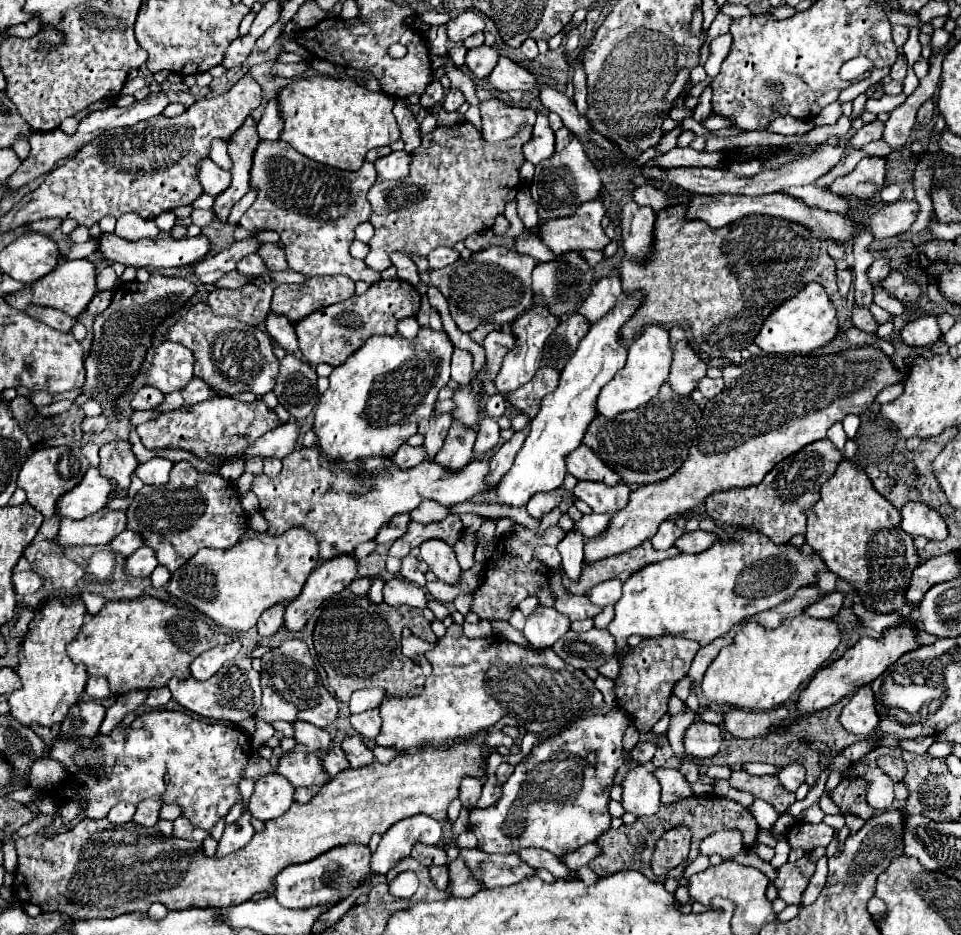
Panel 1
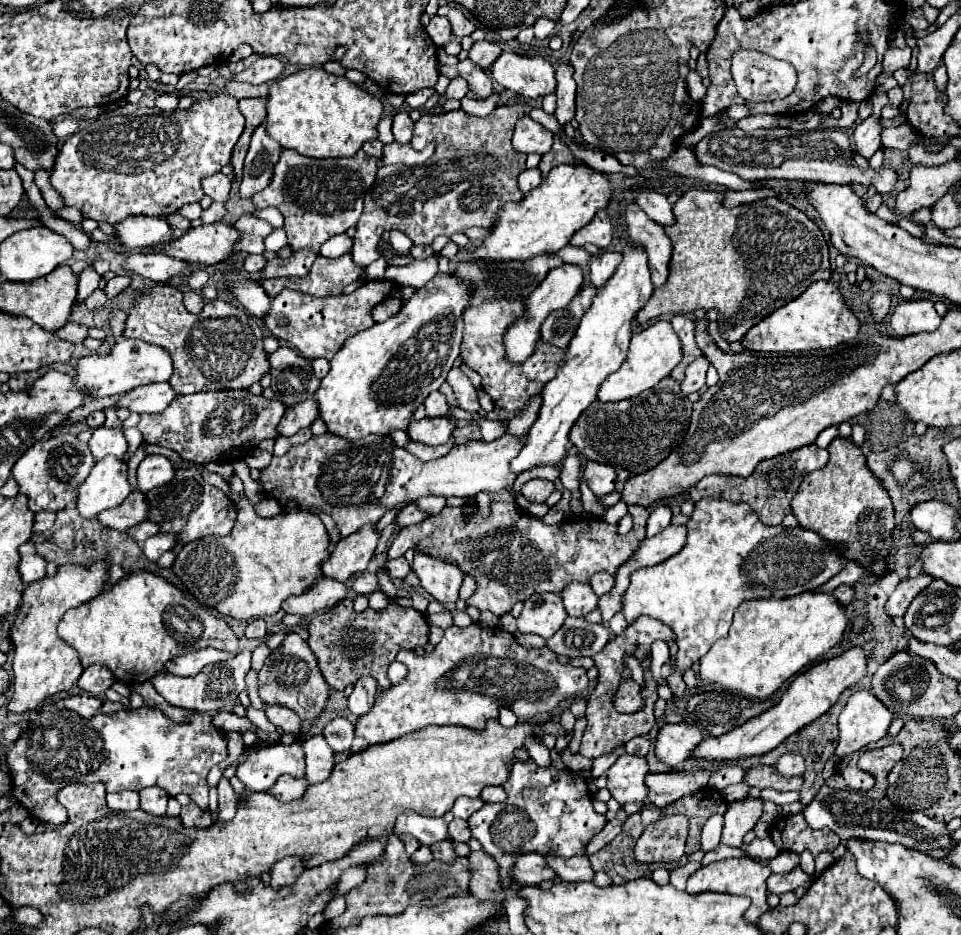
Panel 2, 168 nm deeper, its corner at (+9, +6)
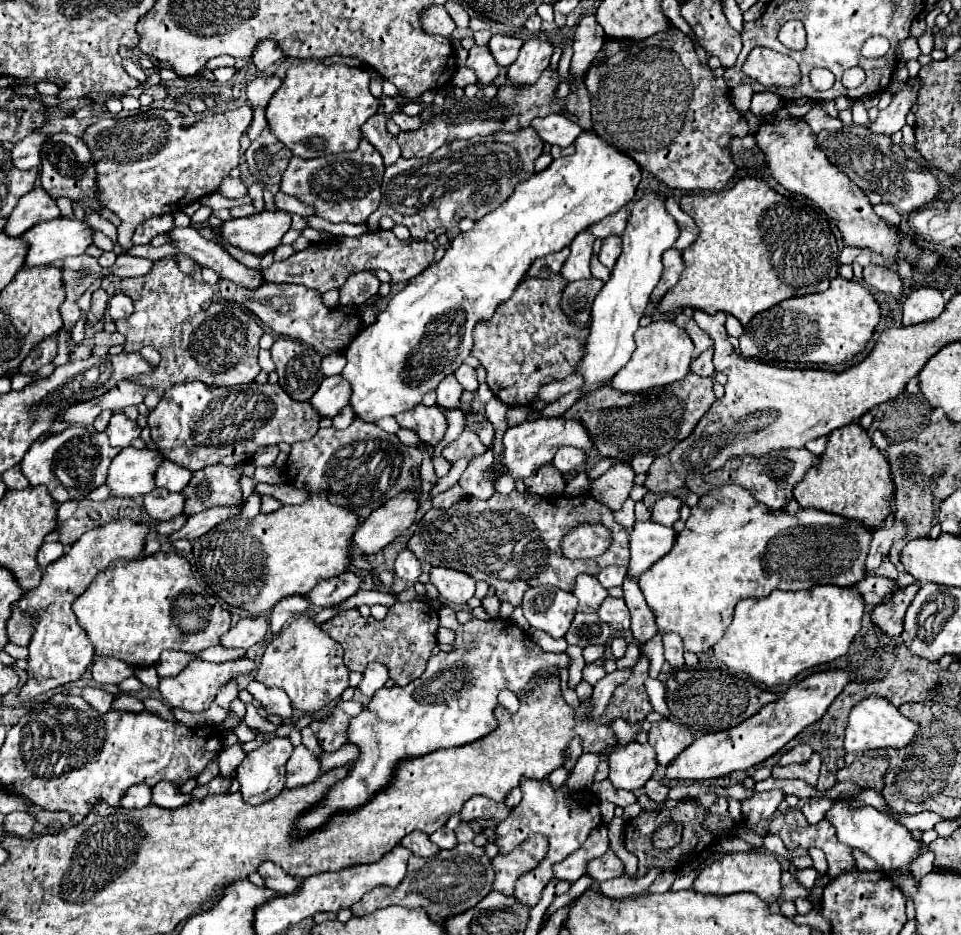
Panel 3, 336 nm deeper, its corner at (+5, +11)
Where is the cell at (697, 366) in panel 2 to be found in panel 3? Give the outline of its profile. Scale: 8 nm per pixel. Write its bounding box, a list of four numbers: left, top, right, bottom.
[692,349,714,377]

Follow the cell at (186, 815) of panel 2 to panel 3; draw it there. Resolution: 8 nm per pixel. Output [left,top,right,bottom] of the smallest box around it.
[192,775,232,799]

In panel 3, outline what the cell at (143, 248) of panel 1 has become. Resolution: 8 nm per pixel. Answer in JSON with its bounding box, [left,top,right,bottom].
[220,211,292,255]

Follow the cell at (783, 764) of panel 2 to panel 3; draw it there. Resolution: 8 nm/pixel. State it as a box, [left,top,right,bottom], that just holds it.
[778,743,812,765]

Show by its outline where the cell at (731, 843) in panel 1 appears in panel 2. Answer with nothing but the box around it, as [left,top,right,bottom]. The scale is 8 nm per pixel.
[722,798,762,848]

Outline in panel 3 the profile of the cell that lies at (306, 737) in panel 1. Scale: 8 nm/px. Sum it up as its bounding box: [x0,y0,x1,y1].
[246,681,292,719]

